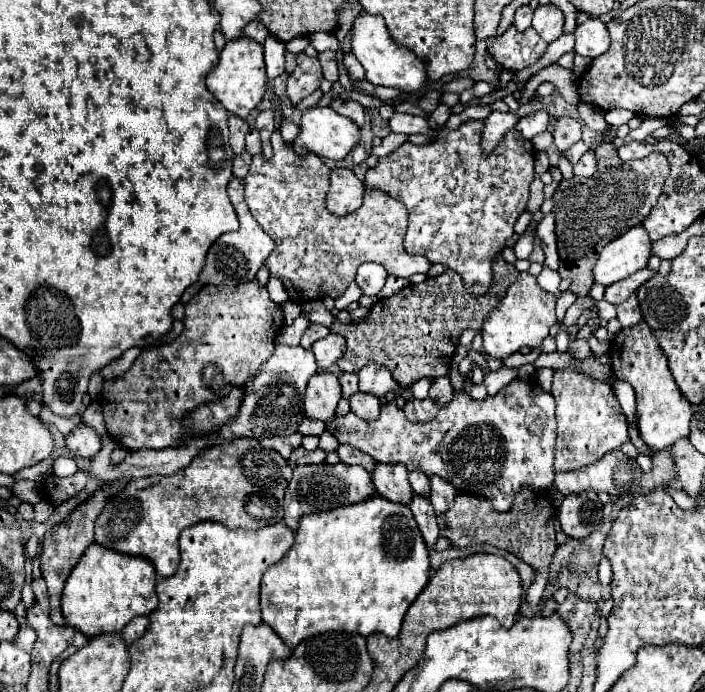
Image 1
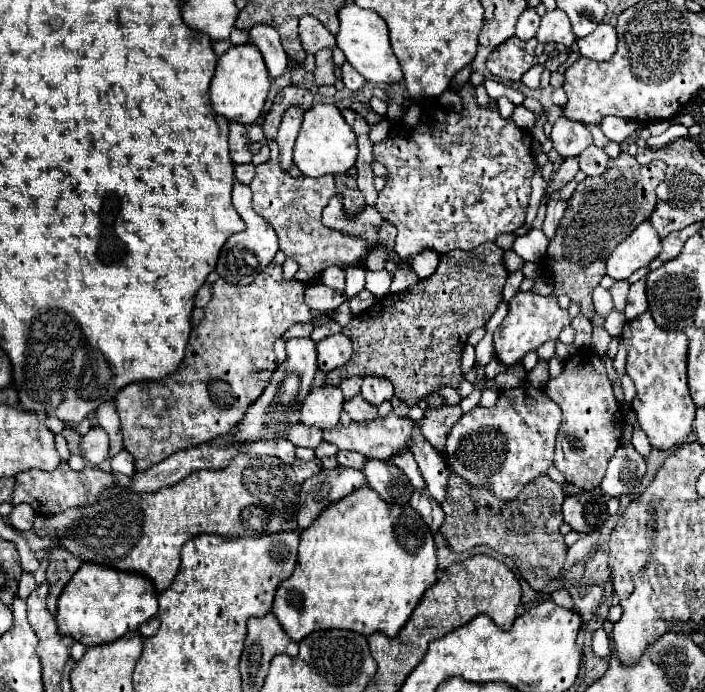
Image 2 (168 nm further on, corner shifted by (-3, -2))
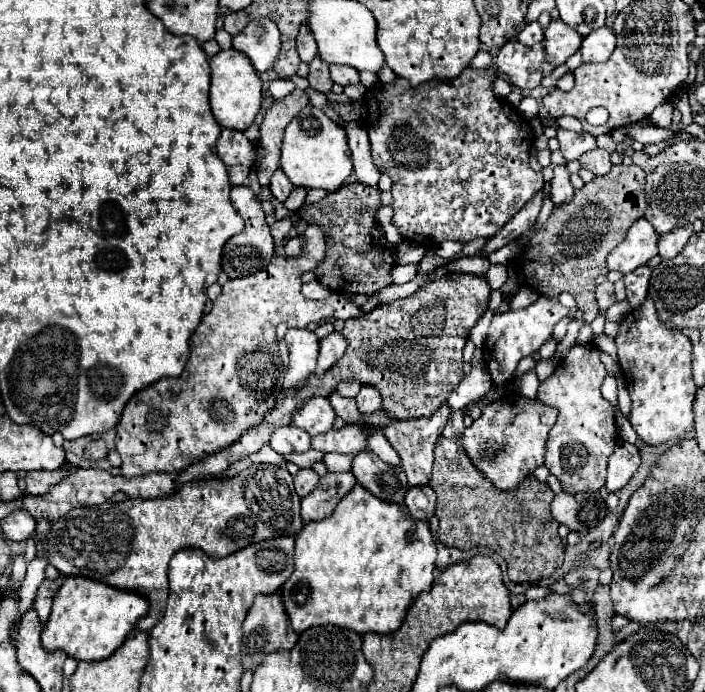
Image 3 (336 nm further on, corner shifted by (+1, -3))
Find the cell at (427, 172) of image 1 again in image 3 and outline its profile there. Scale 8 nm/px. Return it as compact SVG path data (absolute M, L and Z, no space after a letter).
M466 67L454 81L428 81L412 87L398 77L394 83L376 83L366 89L366 131L372 159L380 173L392 179L394 225L398 225L404 239L428 249L438 247L446 239L460 243L476 237L490 239L542 189L542 173L532 171L528 165L534 133L512 105L498 101L492 91L496 77L492 67Z

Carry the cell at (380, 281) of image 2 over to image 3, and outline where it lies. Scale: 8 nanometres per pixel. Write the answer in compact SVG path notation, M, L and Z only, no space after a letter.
M410 263L410 265L396 265L392 269L392 281L394 283L406 283L410 279L414 279L414 275L418 273L418 263Z

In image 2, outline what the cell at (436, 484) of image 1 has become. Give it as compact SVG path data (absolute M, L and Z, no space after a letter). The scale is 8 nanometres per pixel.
M418 426L414 428L412 434L412 454L426 480L428 492L434 496L434 500L442 502L448 488L448 466L442 460L442 456L438 456L438 452L430 446L430 442L426 442Z

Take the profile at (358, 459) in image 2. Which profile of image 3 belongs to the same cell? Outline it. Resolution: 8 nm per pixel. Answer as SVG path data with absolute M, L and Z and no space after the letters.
M326 453L322 461L328 467L328 471L332 471L332 473L336 473L336 471L350 471L350 467L352 467L352 455Z

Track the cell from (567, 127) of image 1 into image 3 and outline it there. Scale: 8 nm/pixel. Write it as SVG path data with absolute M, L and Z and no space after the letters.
M558 127L556 139L560 143L560 151L566 161L578 159L582 153L596 147L596 139L590 133L574 133L574 131L566 131Z

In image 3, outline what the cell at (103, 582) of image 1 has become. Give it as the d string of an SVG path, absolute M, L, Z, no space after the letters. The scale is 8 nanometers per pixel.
M66 577L54 595L52 613L42 631L42 645L48 651L60 649L78 661L102 661L124 643L126 635L146 613L148 601L134 591L120 591L84 577Z

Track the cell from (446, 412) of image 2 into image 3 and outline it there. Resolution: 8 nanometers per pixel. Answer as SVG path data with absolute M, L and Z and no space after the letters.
M454 411L434 449L434 469L428 485L438 495L436 517L440 519L440 529L438 529L440 541L446 547L456 547L456 549L464 549L464 545L488 547L506 561L508 577L514 583L534 583L540 577L548 577L564 561L564 541L558 535L558 521L554 521L550 513L550 503L554 499L552 489L548 487L548 483L542 483L534 477L526 477L512 491L496 489L490 479L486 479L482 473L478 473L478 469L474 469L470 457L466 457L466 449L462 449L462 433L464 433L464 411Z

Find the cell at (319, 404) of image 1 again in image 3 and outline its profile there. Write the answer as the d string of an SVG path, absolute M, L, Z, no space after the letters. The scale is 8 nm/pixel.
M312 397L294 415L294 425L310 433L310 437L326 433L334 425L334 409L326 397Z

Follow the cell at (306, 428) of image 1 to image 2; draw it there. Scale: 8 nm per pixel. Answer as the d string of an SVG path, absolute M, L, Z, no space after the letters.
M296 424L288 432L288 440L294 446L306 446L306 448L316 448L322 442L322 430L306 424Z

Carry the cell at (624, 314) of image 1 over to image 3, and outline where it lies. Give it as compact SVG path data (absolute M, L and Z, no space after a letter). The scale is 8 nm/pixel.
M642 265L636 271L622 277L624 283L626 283L626 295L628 295L626 301L632 305L632 309L636 309L646 299L650 273L652 273L652 269L648 265Z

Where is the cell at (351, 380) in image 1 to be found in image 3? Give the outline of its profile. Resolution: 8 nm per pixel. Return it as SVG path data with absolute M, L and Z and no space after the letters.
M342 381L338 387L336 387L336 391L342 395L342 397L356 397L358 395L358 391L360 391L360 387L362 387L362 383L358 383L358 381Z

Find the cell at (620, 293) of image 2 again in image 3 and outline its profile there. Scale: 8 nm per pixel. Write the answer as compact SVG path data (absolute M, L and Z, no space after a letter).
M604 281L602 285L598 285L596 287L596 299L598 299L600 309L608 309L612 303L616 303L616 299L614 299L614 283Z

